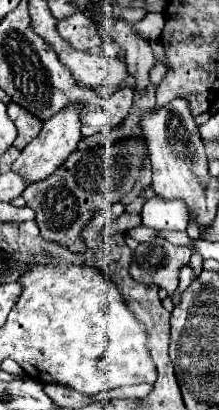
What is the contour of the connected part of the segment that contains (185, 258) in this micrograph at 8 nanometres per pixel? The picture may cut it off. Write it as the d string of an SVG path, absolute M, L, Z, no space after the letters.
M156 237L150 243L140 243L132 251L132 261L128 273L142 283L154 283L164 287L172 295L180 283L178 271L190 261L190 249L168 243Z

